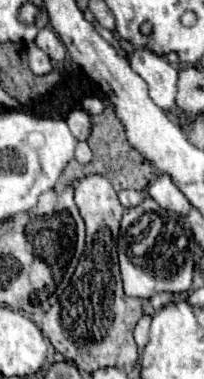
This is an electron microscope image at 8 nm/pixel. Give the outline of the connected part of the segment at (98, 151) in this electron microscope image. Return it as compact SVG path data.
M106 106L100 116L90 116L90 122L92 122L92 132L90 132L90 138L88 138L88 146L92 148L94 158L86 166L74 164L72 170L68 170L68 178L82 178L82 176L88 176L88 174L100 174L100 176L110 178L116 192L126 190L126 188L142 192L150 182L152 166L144 158L140 162L140 154L134 152L134 148L130 148L128 140L126 140L126 134L124 134L124 126L116 118L112 106Z

